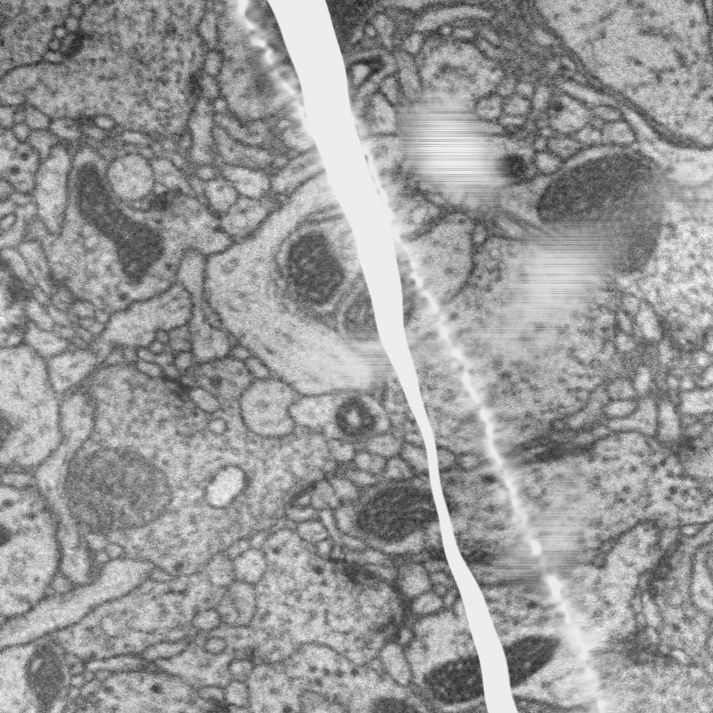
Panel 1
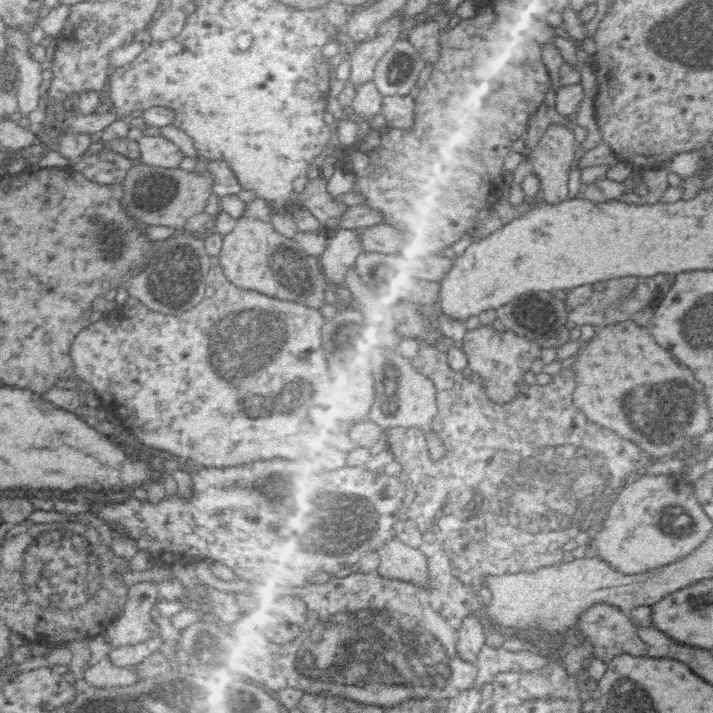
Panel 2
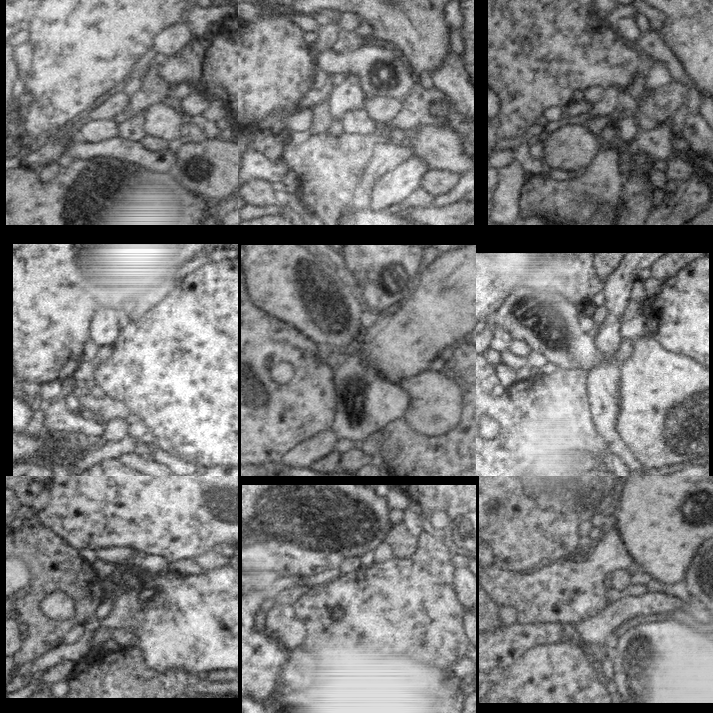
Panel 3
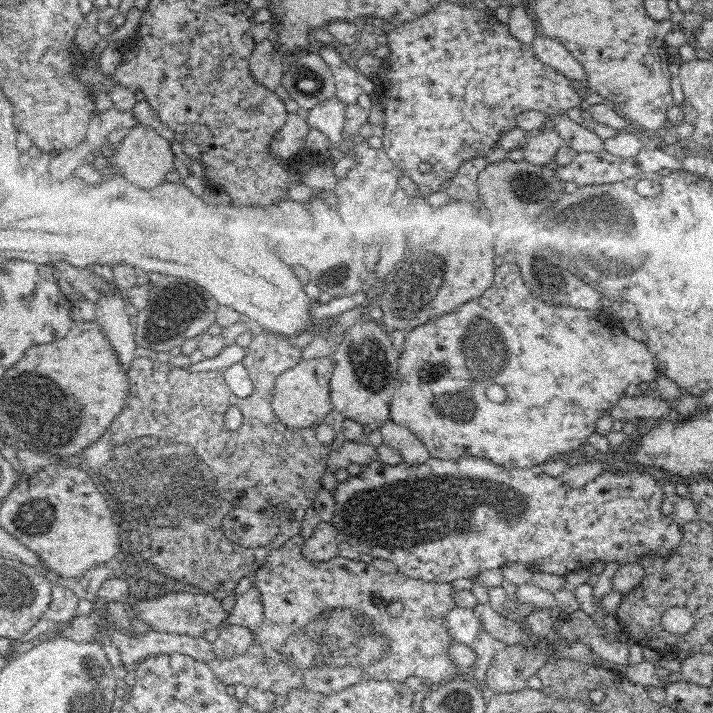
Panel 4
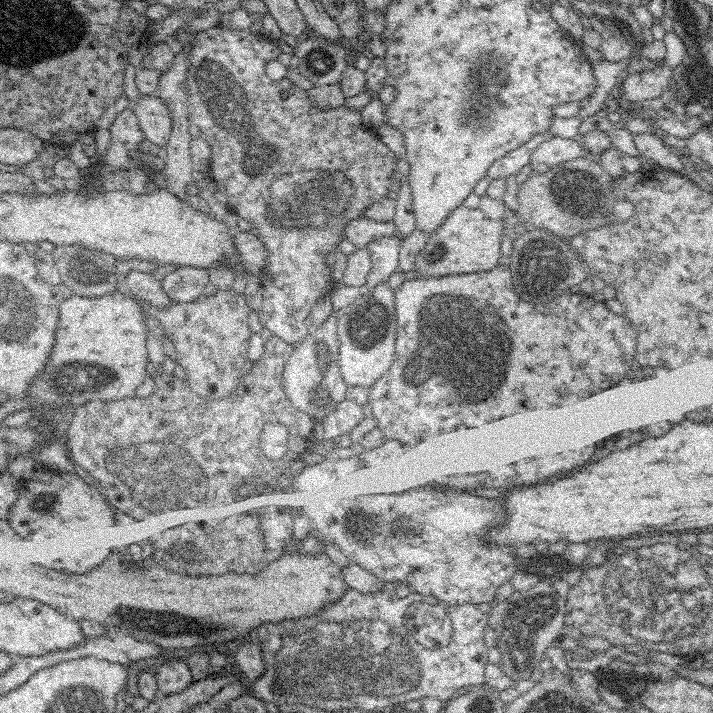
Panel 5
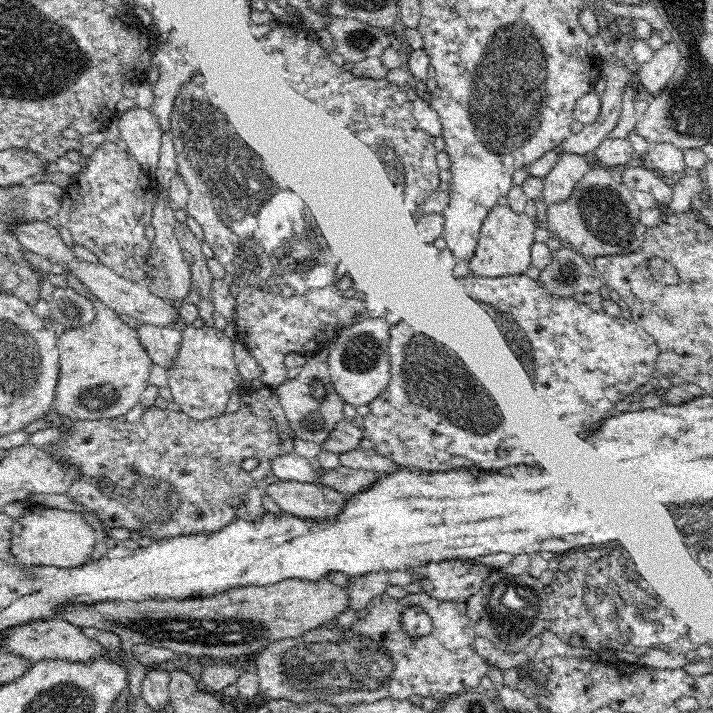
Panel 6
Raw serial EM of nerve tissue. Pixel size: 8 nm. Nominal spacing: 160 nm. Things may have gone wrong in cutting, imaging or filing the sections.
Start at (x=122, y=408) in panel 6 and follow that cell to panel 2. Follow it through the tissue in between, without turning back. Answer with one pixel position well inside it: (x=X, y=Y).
(x=622, y=381)

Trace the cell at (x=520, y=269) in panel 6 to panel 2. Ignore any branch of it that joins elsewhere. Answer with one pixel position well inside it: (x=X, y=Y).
(x=253, y=257)

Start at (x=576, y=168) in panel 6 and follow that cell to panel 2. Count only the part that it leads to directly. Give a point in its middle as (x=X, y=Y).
(x=154, y=151)

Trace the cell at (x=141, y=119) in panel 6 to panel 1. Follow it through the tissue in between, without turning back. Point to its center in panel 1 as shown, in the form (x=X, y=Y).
(x=132, y=177)

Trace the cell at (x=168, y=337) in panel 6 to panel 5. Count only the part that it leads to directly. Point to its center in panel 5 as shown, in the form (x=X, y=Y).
(x=145, y=287)

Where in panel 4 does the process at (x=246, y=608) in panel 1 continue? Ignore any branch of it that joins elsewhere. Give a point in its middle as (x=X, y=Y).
(x=233, y=640)

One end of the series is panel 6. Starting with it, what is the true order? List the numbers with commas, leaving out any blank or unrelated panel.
6, 5, 2, 4, 3, 1

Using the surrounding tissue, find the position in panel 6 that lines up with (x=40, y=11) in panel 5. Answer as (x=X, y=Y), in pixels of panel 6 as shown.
(x=24, y=35)

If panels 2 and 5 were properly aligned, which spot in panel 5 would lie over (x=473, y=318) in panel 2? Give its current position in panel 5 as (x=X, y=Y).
(x=231, y=290)

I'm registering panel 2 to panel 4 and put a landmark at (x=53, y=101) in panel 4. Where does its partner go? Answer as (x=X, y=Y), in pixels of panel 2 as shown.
(x=646, y=109)

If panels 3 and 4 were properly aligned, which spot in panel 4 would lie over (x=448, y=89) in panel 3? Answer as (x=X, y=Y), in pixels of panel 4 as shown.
(x=252, y=102)

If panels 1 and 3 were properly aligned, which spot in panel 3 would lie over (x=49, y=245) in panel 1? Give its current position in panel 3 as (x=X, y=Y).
(x=646, y=216)

